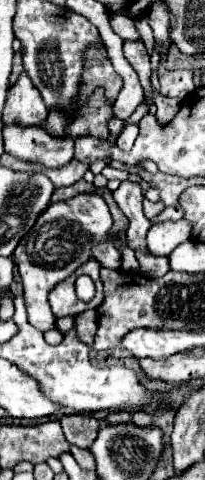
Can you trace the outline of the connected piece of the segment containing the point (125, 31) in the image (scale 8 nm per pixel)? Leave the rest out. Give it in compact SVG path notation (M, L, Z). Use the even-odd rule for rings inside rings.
M110 16L110 24L122 40L142 40L134 26L134 20L130 20L126 16Z

